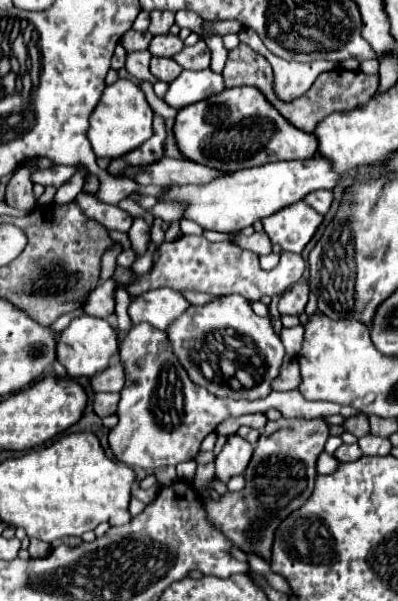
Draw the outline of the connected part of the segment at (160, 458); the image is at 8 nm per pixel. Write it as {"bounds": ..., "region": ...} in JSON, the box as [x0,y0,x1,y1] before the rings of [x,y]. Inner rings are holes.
{"bounds":[108,323,358,469],"region":[[[138,323],[120,343],[120,363],[126,371],[126,385],[122,389],[122,397],[118,403],[118,425],[110,429],[108,443],[114,457],[120,463],[142,469],[158,469],[164,465],[178,465],[182,461],[190,461],[198,449],[202,439],[212,433],[224,419],[240,417],[246,413],[266,413],[268,409],[278,409],[282,417],[328,417],[342,415],[350,417],[358,411],[352,407],[342,407],[326,401],[306,401],[298,389],[294,391],[272,391],[268,397],[258,401],[246,399],[218,399],[208,393],[204,387],[194,385],[178,359],[172,353],[172,347],[166,339],[166,333],[150,327],[148,323]]]}

